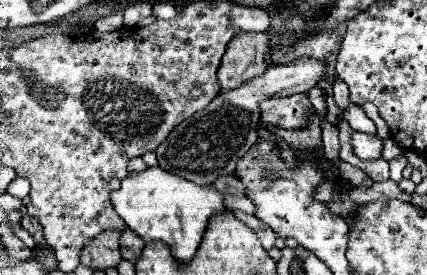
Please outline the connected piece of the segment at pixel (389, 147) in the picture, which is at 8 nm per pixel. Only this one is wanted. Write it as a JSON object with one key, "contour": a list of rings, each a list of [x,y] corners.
{"contour":[[[389,138],[384,141],[384,148],[382,152],[382,158],[386,161],[390,161],[396,156],[399,156],[399,154],[403,154],[404,150],[393,140],[392,138]]]}

